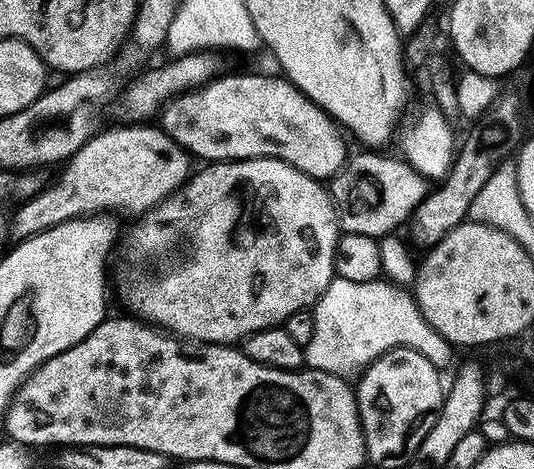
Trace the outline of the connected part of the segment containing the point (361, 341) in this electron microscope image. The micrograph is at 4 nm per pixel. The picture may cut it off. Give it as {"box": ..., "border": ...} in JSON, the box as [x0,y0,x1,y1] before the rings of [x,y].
{"box":[304,276,455,376],"border":[[[336,276],[312,308],[315,326],[311,342],[304,346],[305,362],[313,369],[324,368],[350,376],[351,369],[364,368],[382,353],[413,348],[445,371],[453,361],[455,347],[423,319],[410,292],[385,279],[352,283]]]}

